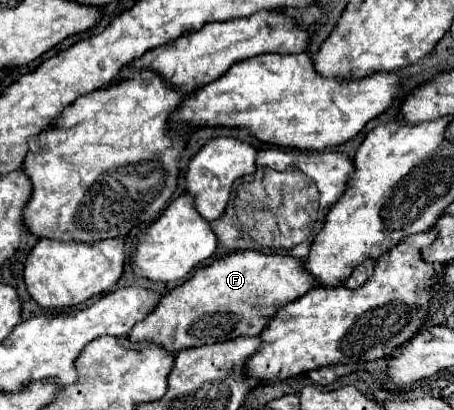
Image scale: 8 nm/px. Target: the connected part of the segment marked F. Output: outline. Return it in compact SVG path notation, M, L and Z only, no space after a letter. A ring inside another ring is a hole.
M253 249L235 251L199 269L191 279L167 293L157 305L157 311L151 311L133 327L129 339L159 341L167 351L177 353L181 349L223 343L235 337L261 335L279 309L297 301L317 285L315 275L305 269L305 257L265 255Z

